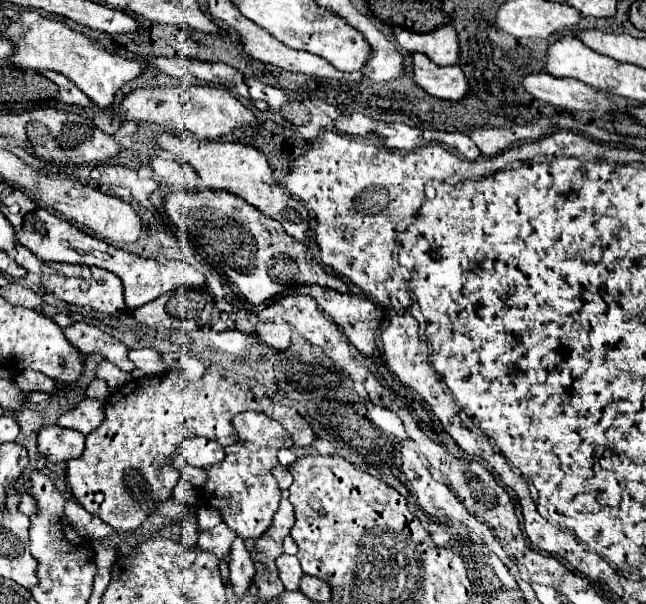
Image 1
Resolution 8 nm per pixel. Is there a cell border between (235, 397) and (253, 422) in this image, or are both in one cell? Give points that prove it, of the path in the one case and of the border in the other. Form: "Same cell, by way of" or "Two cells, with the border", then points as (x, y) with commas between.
Two cells, with the border (225, 448), (240, 441), (233, 426), (233, 418), (244, 411), (254, 410), (281, 423), (282, 427), (285, 427), (286, 431), (290, 434), (294, 449)

